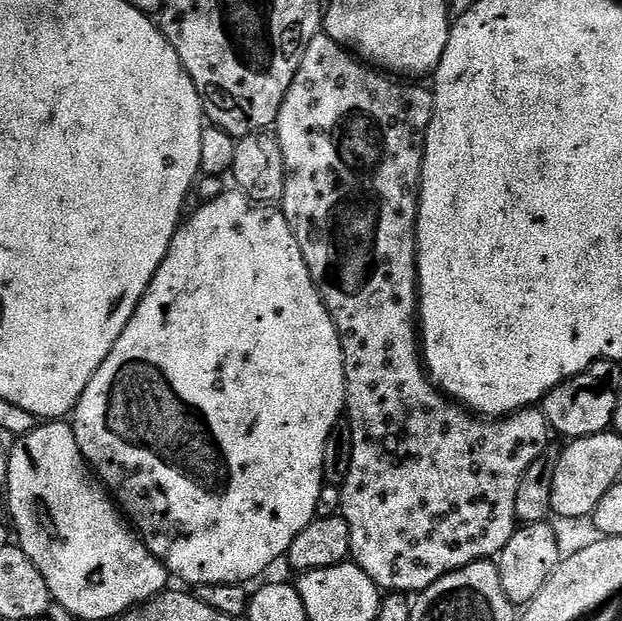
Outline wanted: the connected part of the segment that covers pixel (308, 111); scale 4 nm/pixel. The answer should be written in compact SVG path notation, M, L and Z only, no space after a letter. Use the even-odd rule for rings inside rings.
M320 32L310 41L308 48L304 52L304 60L292 80L292 88L288 88L288 96L284 96L284 104L280 108L276 123L276 133L280 140L280 148L284 152L284 164L286 165L286 183L284 184L284 196L280 203L280 209L296 236L298 247L308 264L308 272L314 281L314 287L320 292L320 296L336 324L338 335L340 336L340 344L344 352L344 376L346 377L346 409L344 414L352 428L352 468L348 472L348 476L340 483L342 488L342 508L340 514L341 517L345 518L350 529L350 558L354 565L362 569L376 583L379 590L383 592L411 592L410 590L421 592L427 590L432 584L436 584L436 580L440 580L445 574L450 574L452 571L464 568L473 562L493 559L501 554L503 548L508 544L508 540L512 540L515 529L519 525L518 517L516 516L516 492L520 488L520 480L524 476L524 472L528 472L528 464L532 464L532 460L540 457L552 442L550 422L542 415L541 409L527 408L518 411L517 414L508 414L505 418L495 418L493 420L475 416L465 406L441 393L438 387L430 381L427 371L424 369L424 359L420 349L420 323L418 320L418 189L422 187L422 157L426 147L426 129L432 120L433 111L434 95L427 87L425 90L422 84L411 84L409 81L399 80L397 77L391 76L377 68L371 68L367 63L355 57L347 47L336 44L336 40L332 40L326 33Z

